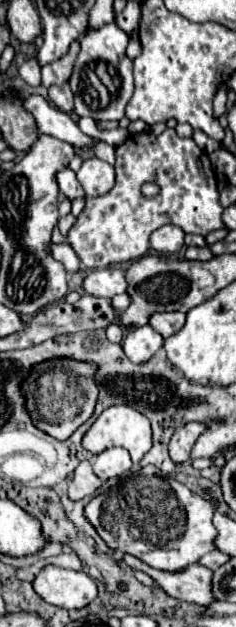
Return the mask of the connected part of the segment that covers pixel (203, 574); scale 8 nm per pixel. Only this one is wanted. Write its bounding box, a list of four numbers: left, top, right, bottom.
[125,554,215,606]

